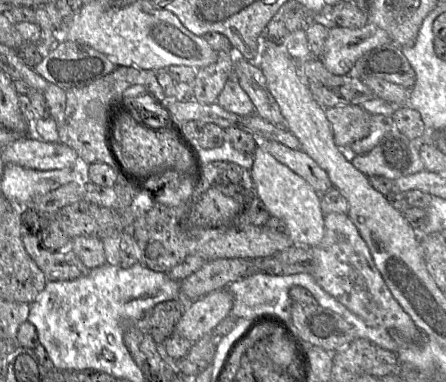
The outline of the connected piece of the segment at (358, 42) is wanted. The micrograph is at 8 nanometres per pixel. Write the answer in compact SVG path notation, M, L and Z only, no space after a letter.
M371 21L361 28L328 25L321 61L334 75L347 75L365 53L391 42L389 34Z

